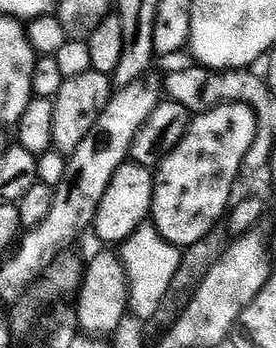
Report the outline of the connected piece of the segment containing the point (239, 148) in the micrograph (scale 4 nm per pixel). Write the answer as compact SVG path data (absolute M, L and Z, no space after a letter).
M222 104L206 109L190 121L184 136L160 159L153 176L152 225L172 246L186 248L201 242L213 230L217 221L226 217L230 209L231 188L237 175L242 173L245 157L257 142L257 116L252 106L244 104Z

